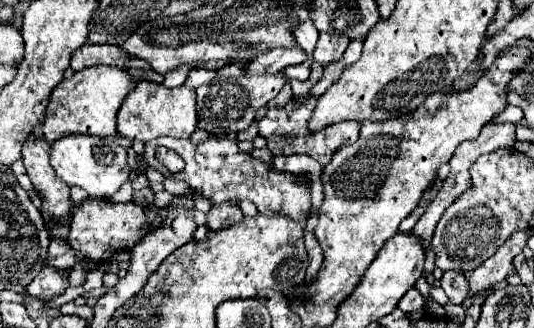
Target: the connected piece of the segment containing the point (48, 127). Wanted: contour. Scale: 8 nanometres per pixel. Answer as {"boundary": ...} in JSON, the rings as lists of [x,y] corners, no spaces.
{"boundary":[[[113,65],[87,67],[83,71],[77,71],[71,79],[65,79],[53,89],[45,119],[33,133],[37,137],[43,137],[47,143],[65,137],[67,133],[87,133],[99,137],[115,135],[115,113],[119,111],[125,95],[135,85],[137,81],[125,69]]]}

